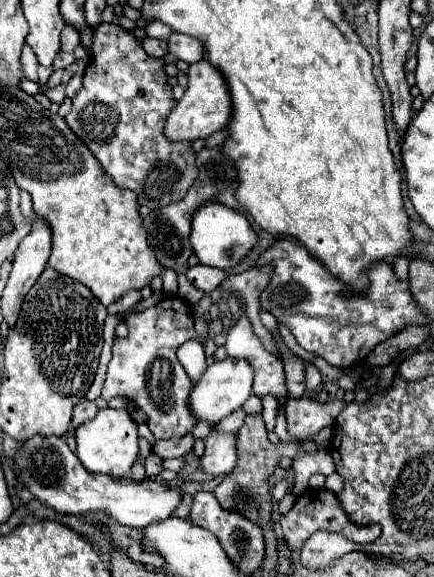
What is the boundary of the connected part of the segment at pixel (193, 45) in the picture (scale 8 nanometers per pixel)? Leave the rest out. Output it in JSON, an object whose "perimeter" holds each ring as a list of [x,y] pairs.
{"perimeter":[[[173,32],[167,40],[167,54],[171,54],[175,60],[185,60],[187,64],[199,62],[203,56],[203,46],[197,38]]]}

